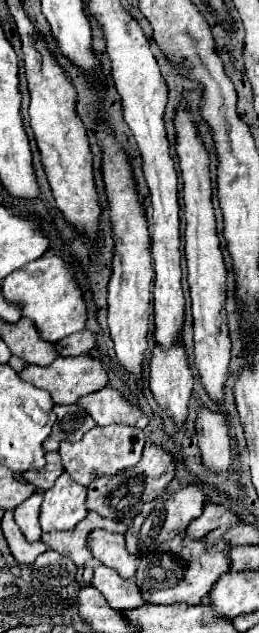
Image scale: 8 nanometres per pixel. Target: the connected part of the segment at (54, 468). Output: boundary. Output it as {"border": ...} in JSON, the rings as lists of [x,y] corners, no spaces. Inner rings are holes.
{"border":[[[59,452],[45,454],[45,460],[47,460],[47,464],[41,470],[23,472],[23,480],[33,484],[39,492],[49,490],[53,486],[53,482],[63,474],[63,464],[61,464],[61,458],[59,458]]]}

